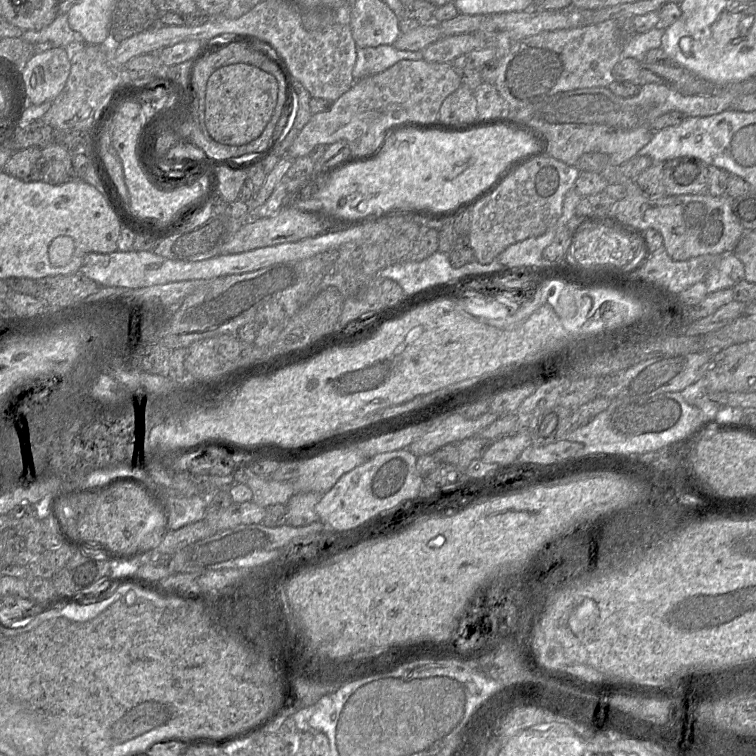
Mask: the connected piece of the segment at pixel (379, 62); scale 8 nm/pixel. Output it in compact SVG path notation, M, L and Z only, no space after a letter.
M393 45L356 47L357 59L352 71L354 81L381 73L402 60L422 60L421 51L401 51Z

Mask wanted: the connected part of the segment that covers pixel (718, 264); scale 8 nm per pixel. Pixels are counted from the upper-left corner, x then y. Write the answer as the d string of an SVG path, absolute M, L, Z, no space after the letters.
M732 252L719 254L719 257L704 279L704 283L708 293L713 293L722 289L732 288L744 279L744 265Z

